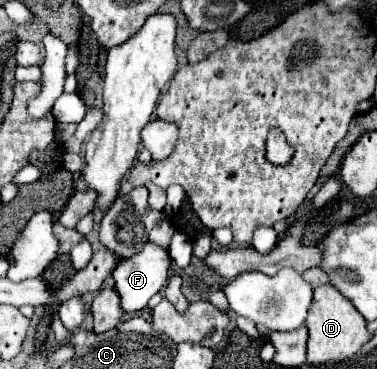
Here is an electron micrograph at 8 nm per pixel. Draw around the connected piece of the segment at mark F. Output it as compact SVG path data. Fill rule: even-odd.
M147 243L139 255L129 257L129 259L123 259L115 267L115 271L113 271L113 281L115 281L115 287L113 289L117 291L117 295L121 299L123 313L135 315L141 309L145 309L147 307L147 301L165 287L167 277L169 277L169 267L171 267L169 253L165 249L159 249L153 243Z

